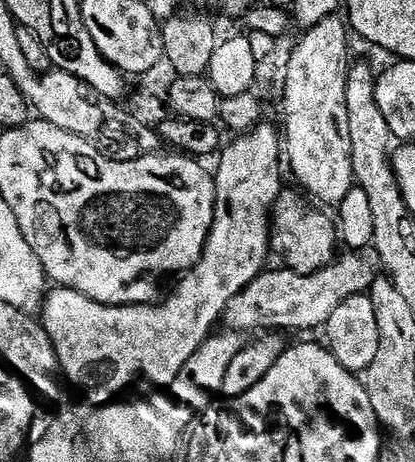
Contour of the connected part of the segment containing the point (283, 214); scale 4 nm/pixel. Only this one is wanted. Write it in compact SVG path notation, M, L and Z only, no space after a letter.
M284 191L275 201L271 215L271 247L284 266L294 273L315 273L331 264L337 256L337 225L323 213L307 209L307 205L295 193Z

